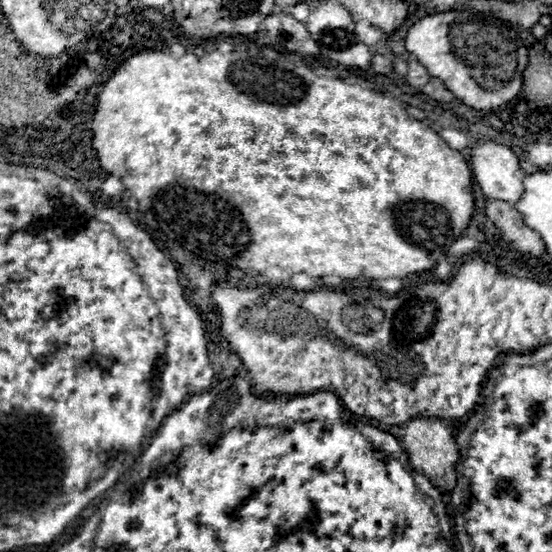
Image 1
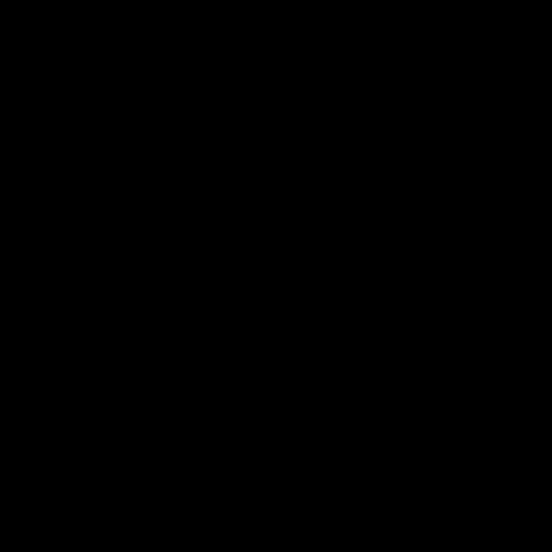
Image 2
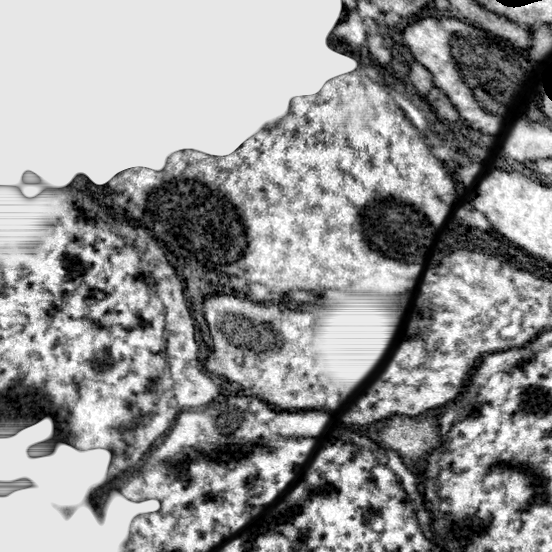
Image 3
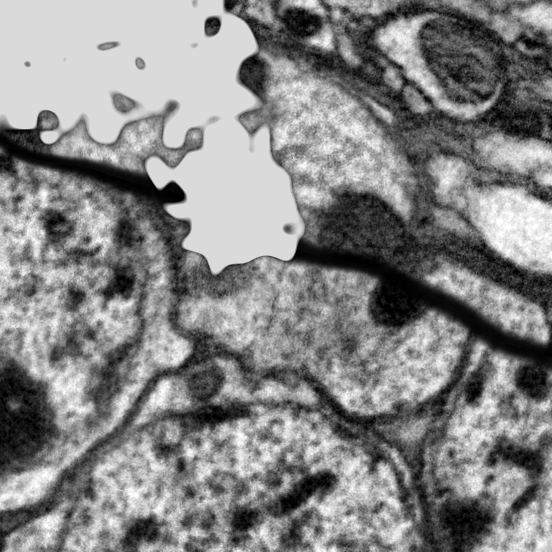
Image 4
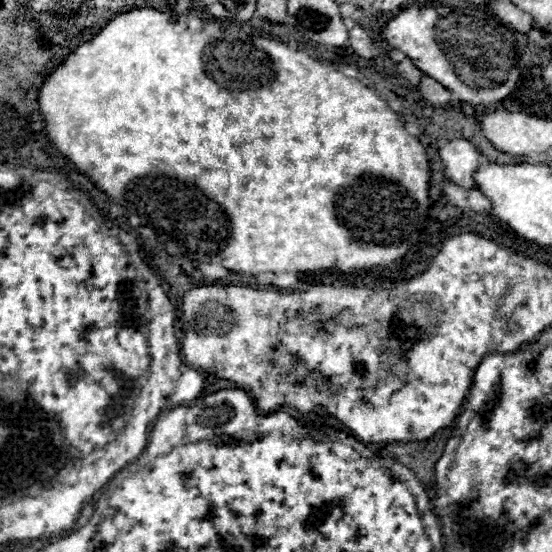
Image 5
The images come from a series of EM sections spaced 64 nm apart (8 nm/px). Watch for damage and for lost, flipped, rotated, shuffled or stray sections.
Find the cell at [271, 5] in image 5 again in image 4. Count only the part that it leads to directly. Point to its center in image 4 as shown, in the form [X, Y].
[260, 9]

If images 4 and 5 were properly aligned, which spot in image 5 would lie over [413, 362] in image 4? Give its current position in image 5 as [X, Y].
[425, 388]

